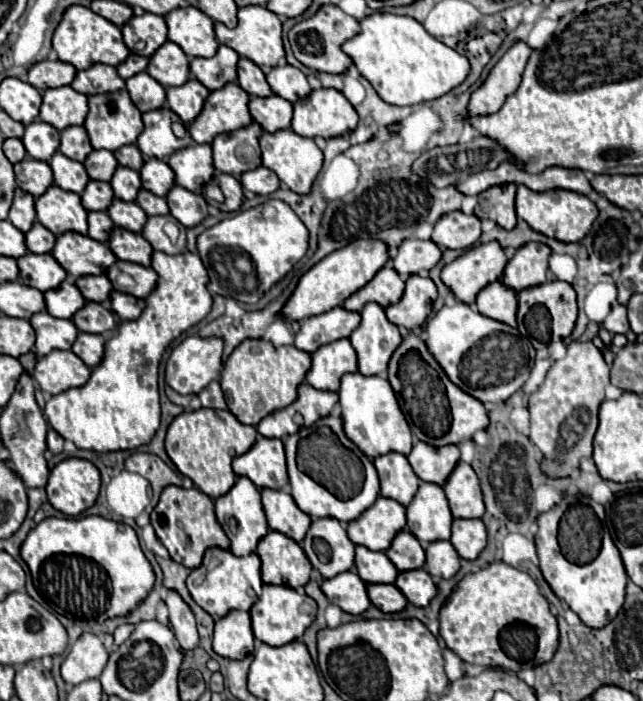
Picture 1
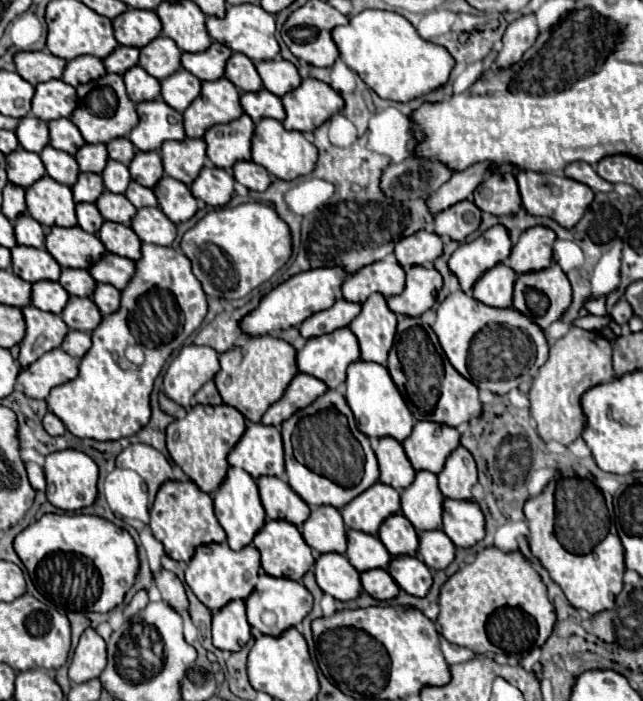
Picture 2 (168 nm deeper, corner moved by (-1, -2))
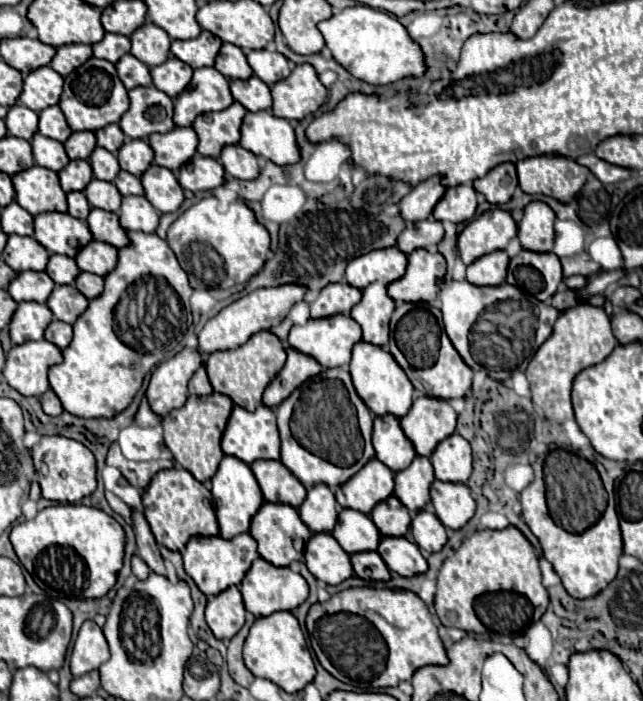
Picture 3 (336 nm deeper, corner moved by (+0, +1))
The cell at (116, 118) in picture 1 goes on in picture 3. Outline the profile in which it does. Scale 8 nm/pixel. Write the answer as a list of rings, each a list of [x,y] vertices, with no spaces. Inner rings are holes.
[[[91,56],[77,70],[73,70],[73,74],[65,76],[63,94],[59,98],[59,108],[65,114],[71,130],[95,132],[107,124],[119,122],[123,112],[129,108],[129,98],[127,98],[127,88],[117,76],[115,64]]]

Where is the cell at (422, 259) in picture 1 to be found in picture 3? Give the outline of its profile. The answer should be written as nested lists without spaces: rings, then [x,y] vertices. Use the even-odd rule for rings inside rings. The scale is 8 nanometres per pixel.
[[[427,218],[415,224],[409,224],[399,240],[397,246],[399,250],[403,250],[405,254],[411,254],[417,248],[427,248],[427,250],[435,250],[435,246],[443,240],[443,224],[437,222],[435,218]]]

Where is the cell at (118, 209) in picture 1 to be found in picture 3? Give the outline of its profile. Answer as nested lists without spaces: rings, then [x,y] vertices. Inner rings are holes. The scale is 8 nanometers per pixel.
[[[93,178],[85,190],[83,190],[87,202],[95,208],[101,208],[101,210],[109,210],[109,212],[117,212],[119,206],[121,206],[121,194],[119,190],[111,184],[111,182],[105,182],[105,180],[97,180]]]

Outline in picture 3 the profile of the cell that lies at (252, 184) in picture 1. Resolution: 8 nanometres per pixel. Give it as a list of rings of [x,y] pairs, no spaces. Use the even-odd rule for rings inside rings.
[[[239,144],[237,146],[225,146],[225,150],[221,150],[221,154],[219,154],[219,162],[223,164],[225,172],[231,174],[233,178],[253,180],[259,176],[257,158],[249,150],[241,148]]]

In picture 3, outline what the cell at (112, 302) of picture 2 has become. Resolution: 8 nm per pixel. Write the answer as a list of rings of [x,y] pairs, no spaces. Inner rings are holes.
[[[79,272],[77,274],[77,282],[73,282],[75,288],[85,296],[85,298],[95,298],[103,292],[103,278],[97,274],[89,274],[89,272]]]

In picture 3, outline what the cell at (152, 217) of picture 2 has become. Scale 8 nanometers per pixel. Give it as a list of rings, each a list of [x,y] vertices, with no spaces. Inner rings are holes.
[[[123,196],[119,222],[125,230],[141,230],[141,232],[155,232],[159,222],[159,212],[153,210],[145,196]]]

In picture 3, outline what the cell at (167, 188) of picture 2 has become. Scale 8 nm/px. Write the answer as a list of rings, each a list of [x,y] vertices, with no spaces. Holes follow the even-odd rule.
[[[151,164],[141,174],[141,184],[145,190],[145,198],[159,212],[175,212],[185,198],[175,174],[155,164]]]

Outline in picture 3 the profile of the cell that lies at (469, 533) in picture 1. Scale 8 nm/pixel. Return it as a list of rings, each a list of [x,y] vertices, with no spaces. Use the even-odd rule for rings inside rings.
[[[435,480],[431,486],[431,502],[443,526],[451,530],[459,530],[475,514],[475,500],[469,488],[459,482]]]

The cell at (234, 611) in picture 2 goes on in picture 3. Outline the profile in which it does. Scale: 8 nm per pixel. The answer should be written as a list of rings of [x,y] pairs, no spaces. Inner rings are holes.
[[[229,586],[217,596],[211,596],[205,608],[205,620],[215,638],[233,638],[245,624],[245,606],[237,586]]]

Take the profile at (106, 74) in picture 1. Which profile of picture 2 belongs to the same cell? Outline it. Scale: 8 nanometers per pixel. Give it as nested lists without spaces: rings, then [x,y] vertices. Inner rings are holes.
[[[82,55],[82,57],[68,61],[64,75],[62,75],[62,81],[72,85],[72,87],[78,87],[78,85],[84,85],[86,81],[96,81],[98,77],[102,77],[102,73],[106,73],[102,59]]]

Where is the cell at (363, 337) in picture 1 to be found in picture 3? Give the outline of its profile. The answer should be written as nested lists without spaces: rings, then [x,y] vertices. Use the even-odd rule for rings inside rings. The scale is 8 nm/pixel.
[[[373,282],[363,290],[363,298],[351,310],[351,318],[361,326],[365,342],[377,346],[389,342],[389,320],[393,308],[395,302],[389,298],[383,282]]]

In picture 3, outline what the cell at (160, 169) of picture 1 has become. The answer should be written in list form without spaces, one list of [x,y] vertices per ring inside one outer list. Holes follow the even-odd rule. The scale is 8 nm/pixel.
[[[125,140],[117,152],[121,170],[141,176],[153,164],[153,150],[145,140]]]

